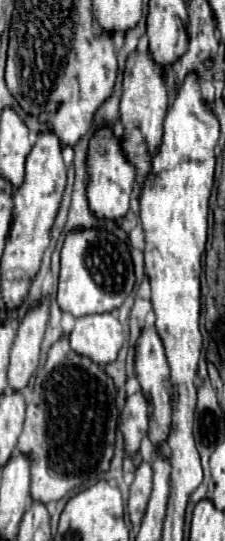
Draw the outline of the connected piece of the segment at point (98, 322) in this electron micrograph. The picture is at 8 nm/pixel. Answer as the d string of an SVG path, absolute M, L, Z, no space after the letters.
M111 312L89 314L75 320L69 338L77 354L105 366L117 358L123 346L123 326Z

